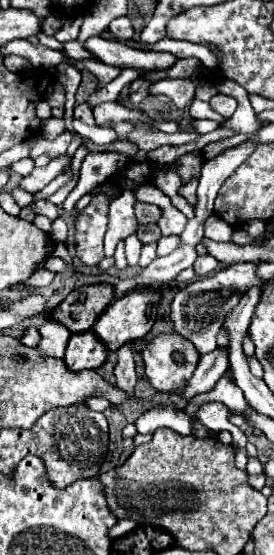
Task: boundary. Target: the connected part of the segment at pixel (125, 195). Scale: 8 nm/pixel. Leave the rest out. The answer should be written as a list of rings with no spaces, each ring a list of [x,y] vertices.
[[[122,192],[120,198],[112,200],[110,204],[110,212],[108,212],[108,232],[104,238],[104,248],[106,248],[106,256],[114,256],[116,244],[120,240],[126,240],[132,232],[136,232],[138,222],[134,216],[134,194],[132,192]]]

